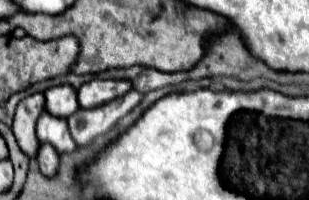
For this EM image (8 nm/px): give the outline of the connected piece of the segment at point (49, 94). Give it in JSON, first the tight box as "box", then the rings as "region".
{"box":[44,85,78,119],"region":[[[60,85],[60,87],[52,87],[48,91],[44,91],[46,97],[46,105],[44,109],[54,115],[54,117],[62,117],[68,119],[72,113],[78,111],[78,101],[76,101],[76,89],[70,85]]]}

